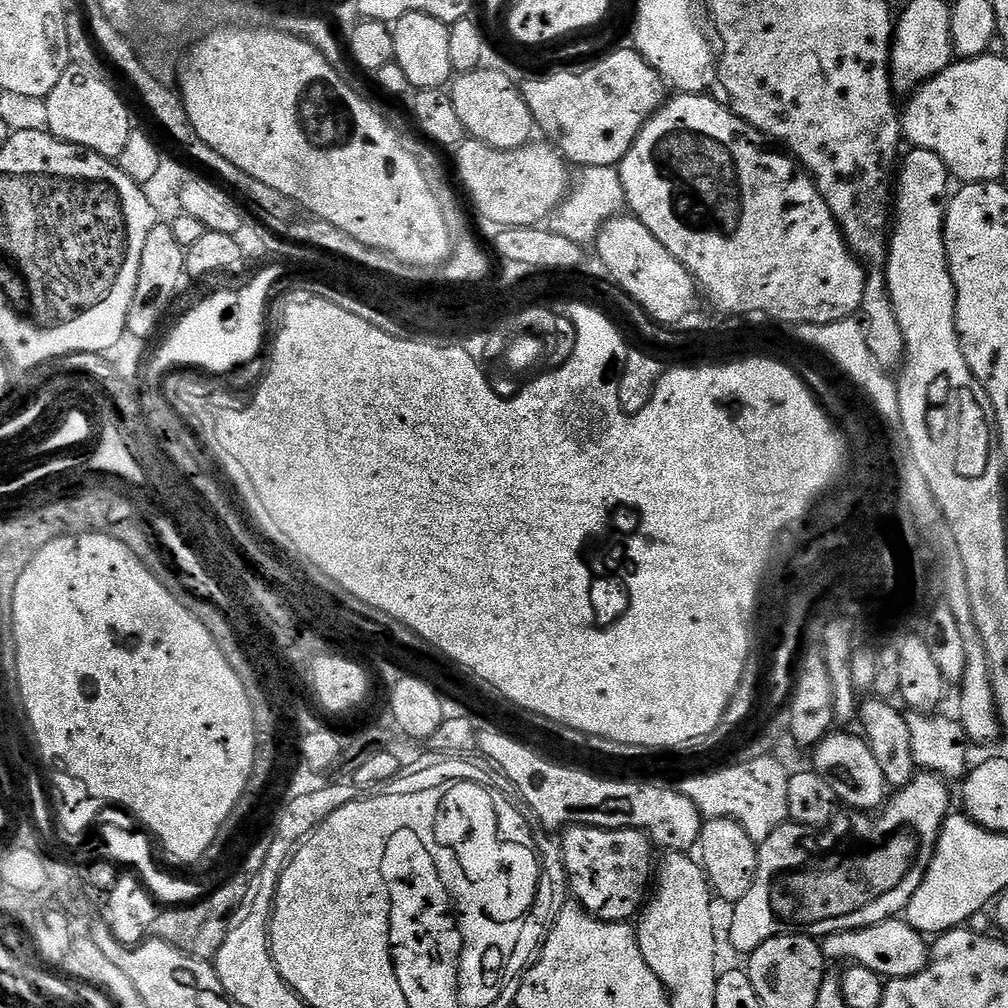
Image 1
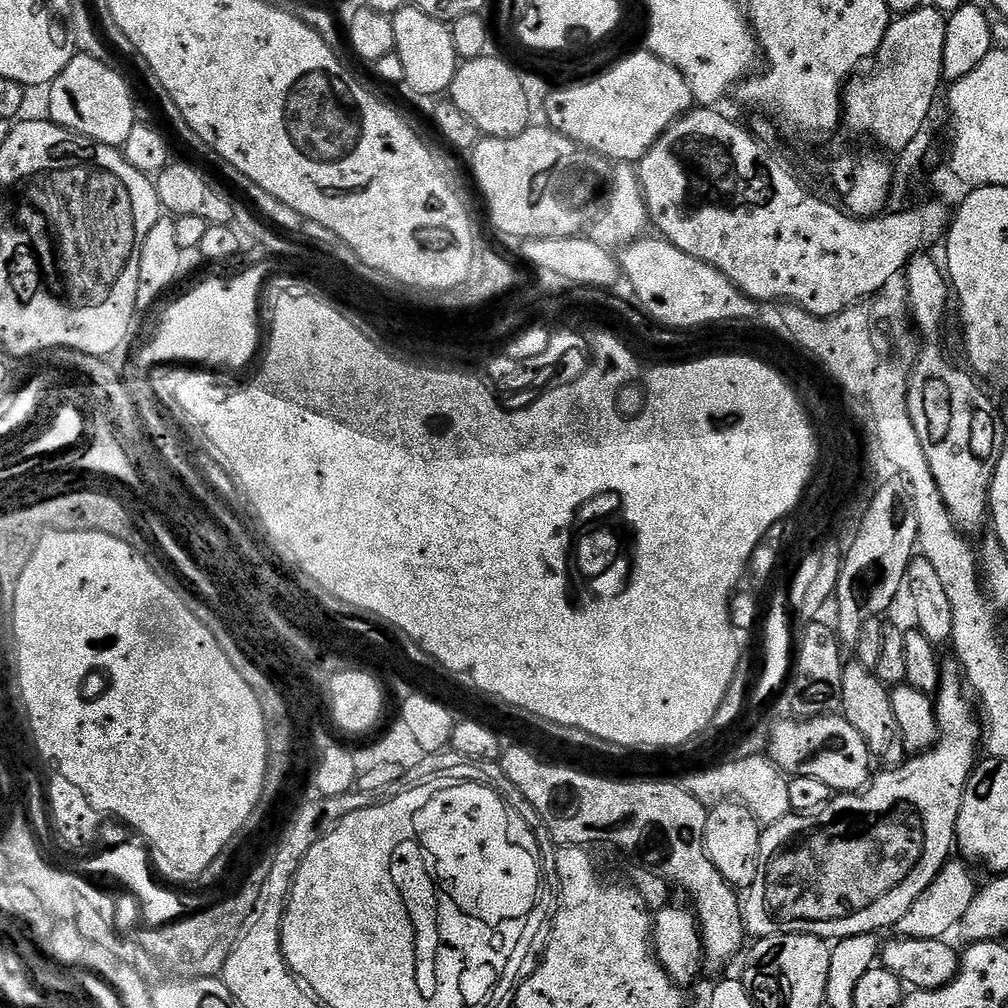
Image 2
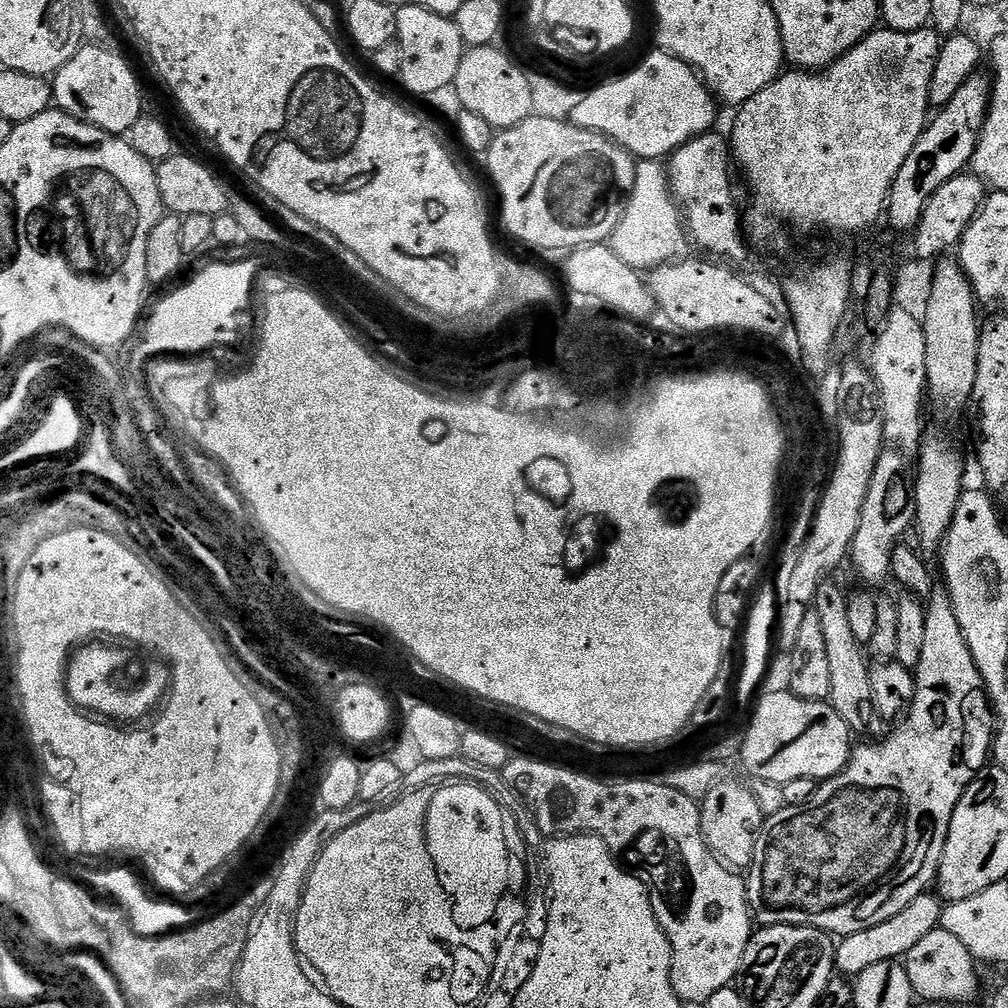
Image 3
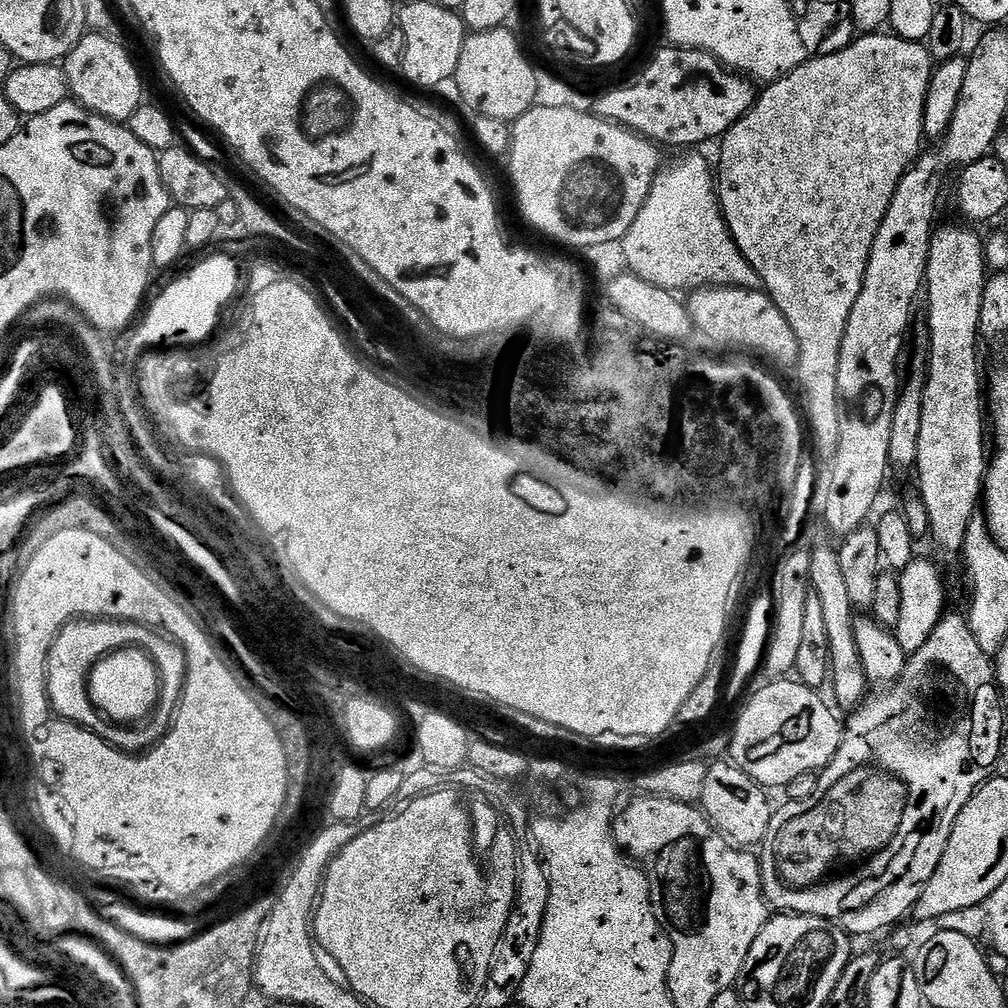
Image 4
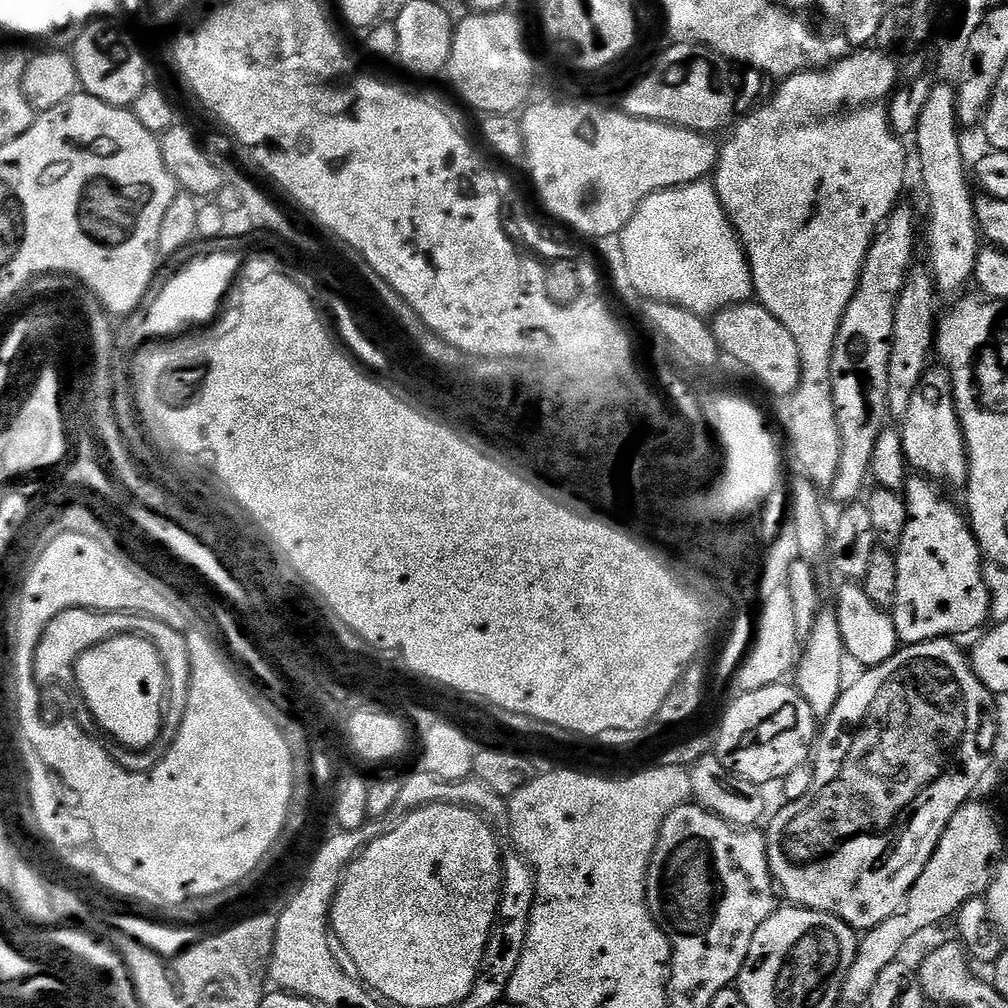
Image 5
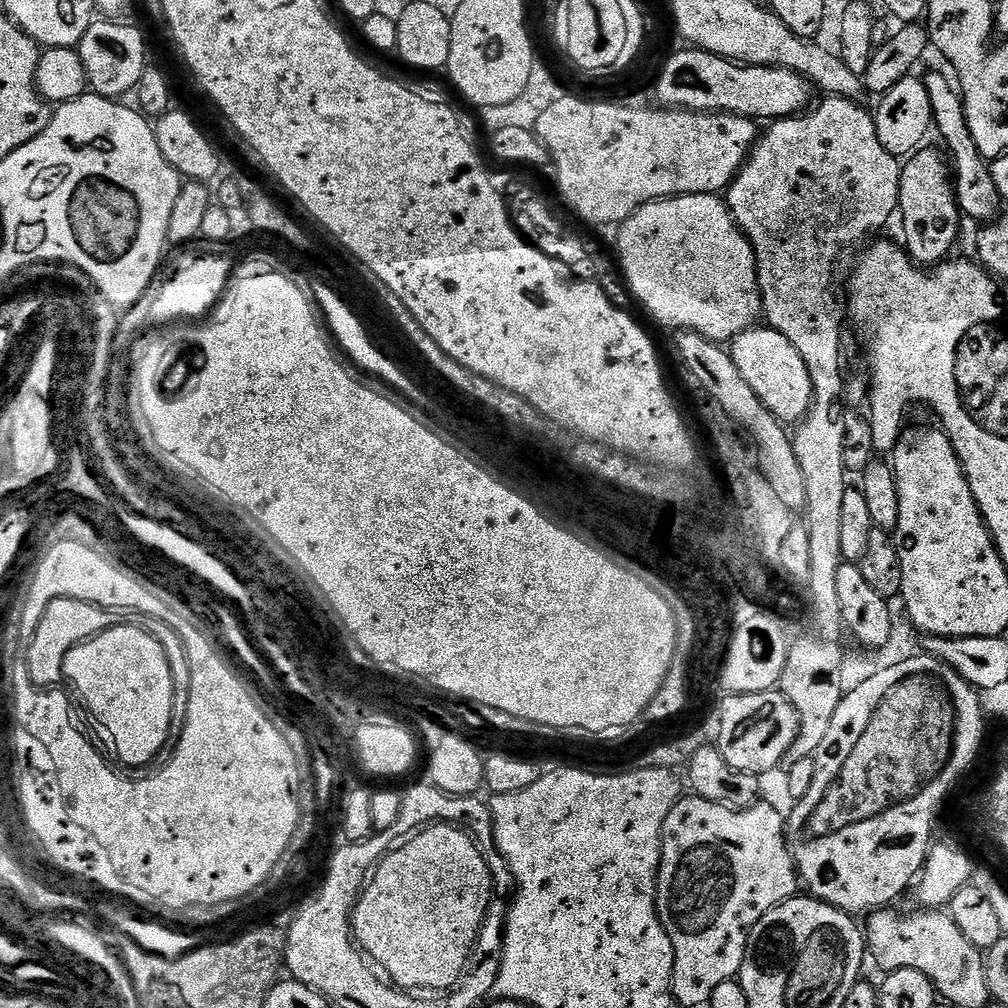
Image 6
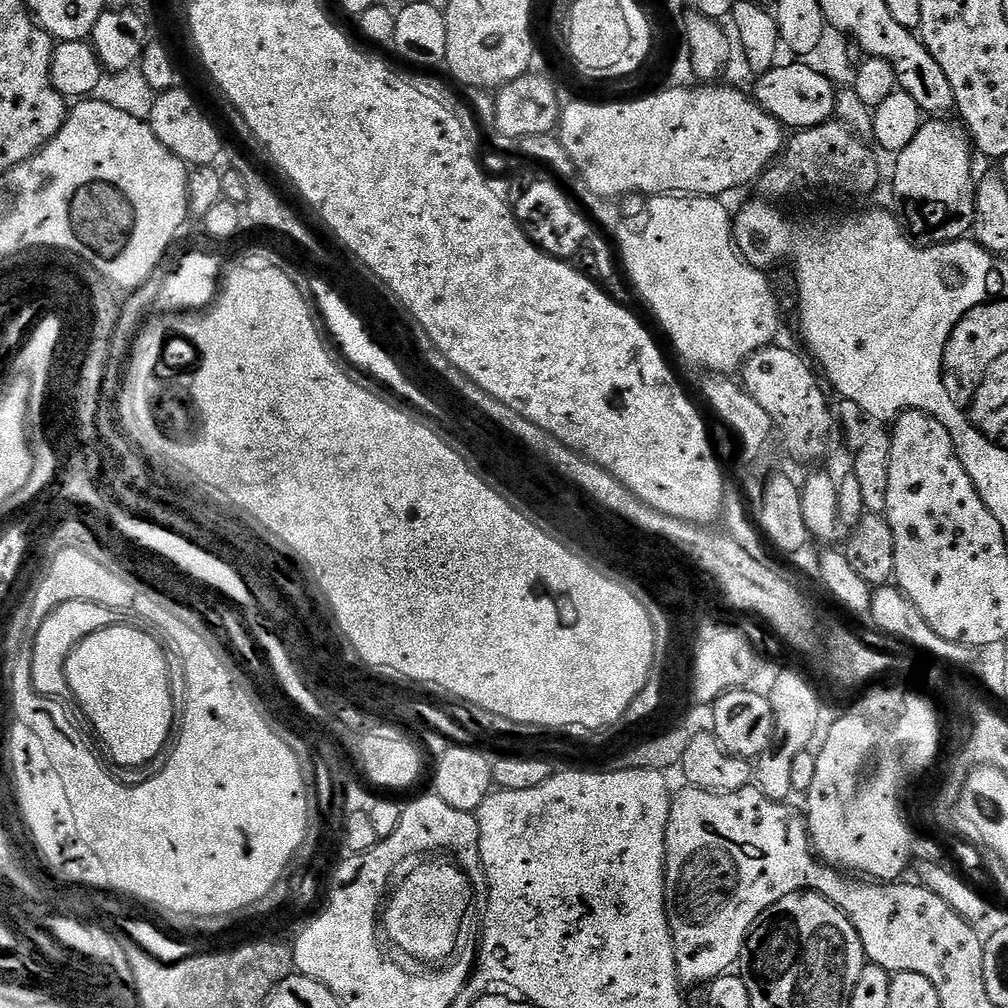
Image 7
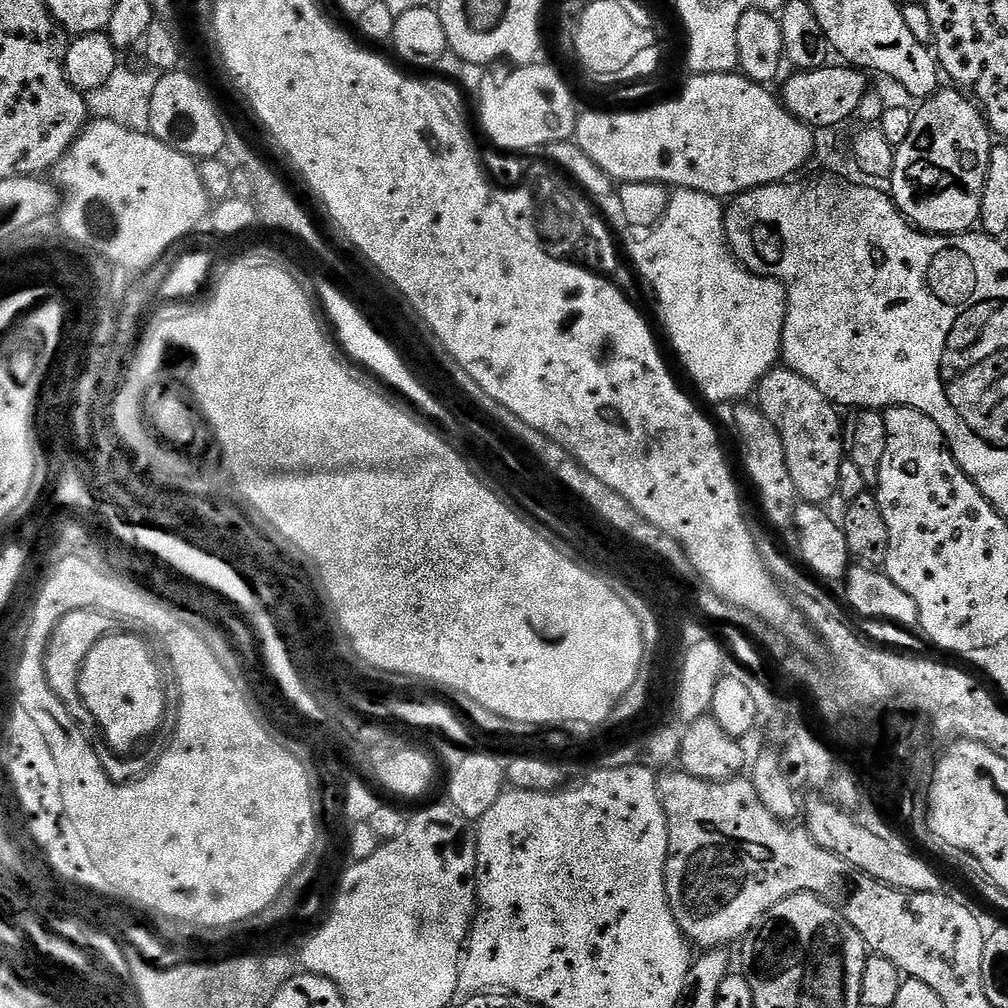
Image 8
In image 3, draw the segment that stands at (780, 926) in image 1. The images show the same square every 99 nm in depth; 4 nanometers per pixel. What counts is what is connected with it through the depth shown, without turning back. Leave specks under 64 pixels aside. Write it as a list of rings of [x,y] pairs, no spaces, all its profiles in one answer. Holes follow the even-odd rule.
[[[940,582],[933,587],[932,595],[926,600],[924,621],[926,622],[926,634],[922,642],[920,661],[914,669],[916,693],[912,699],[910,715],[901,719],[893,727],[897,728],[885,740],[880,740],[877,744],[864,744],[861,748],[859,745],[848,759],[848,765],[837,776],[831,776],[830,779],[823,781],[817,787],[814,798],[810,798],[810,802],[793,808],[786,806],[778,814],[767,817],[764,833],[760,836],[756,847],[756,857],[752,859],[752,867],[746,876],[748,906],[752,910],[753,917],[761,925],[797,924],[807,928],[817,928],[836,938],[843,938],[858,930],[878,926],[878,922],[886,922],[886,918],[894,918],[894,914],[906,910],[906,906],[910,906],[910,902],[914,902],[914,898],[925,895],[933,887],[955,807],[958,806],[959,799],[962,798],[972,780],[989,763],[994,743],[994,713],[988,692],[982,682],[982,674],[978,674],[978,666],[974,664],[974,654],[970,654],[970,646],[966,646],[966,638],[962,636],[962,626],[958,626],[958,614],[954,612],[947,584]]]

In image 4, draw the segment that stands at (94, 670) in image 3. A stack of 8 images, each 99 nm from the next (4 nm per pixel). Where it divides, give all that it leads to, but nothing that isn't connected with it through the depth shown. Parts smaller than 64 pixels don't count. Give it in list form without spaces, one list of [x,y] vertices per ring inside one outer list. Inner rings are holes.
[[[81,618],[58,633],[50,646],[48,655],[48,685],[56,691],[56,713],[65,720],[78,722],[80,728],[91,730],[95,736],[107,740],[119,752],[139,754],[155,746],[157,737],[143,736],[139,727],[131,724],[110,723],[107,716],[94,706],[88,693],[88,679],[92,667],[111,652],[123,648],[133,648],[145,652],[154,662],[160,675],[160,698],[158,701],[158,717],[160,716],[161,733],[170,731],[172,721],[176,718],[176,710],[180,707],[180,697],[184,694],[184,679],[188,677],[188,656],[175,640],[142,624],[131,622],[113,622],[107,618]],[[76,696],[80,700],[76,700]],[[84,703],[84,704],[83,704]]]

